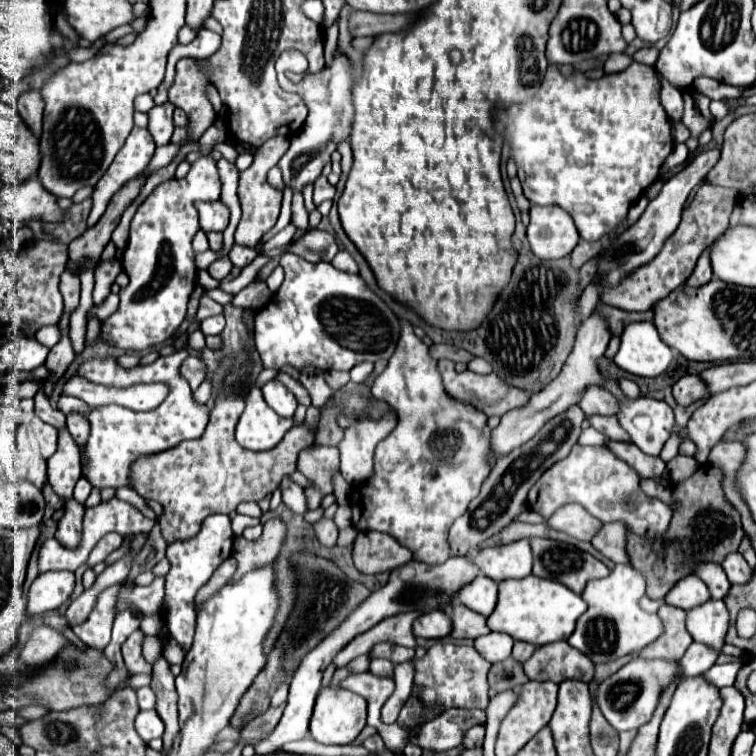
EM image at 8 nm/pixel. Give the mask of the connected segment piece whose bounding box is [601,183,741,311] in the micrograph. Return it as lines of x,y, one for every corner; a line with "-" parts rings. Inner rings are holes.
703,183
697,189
691,205
683,211
681,225
669,237
669,241
665,241
661,253
653,261
649,261
649,265
643,265
641,269
633,271
633,275
629,275
621,285
617,285
617,289
605,289
601,301
623,311
649,311
657,301
665,299
673,289
677,289
689,279
703,249
715,243
717,237
721,237
729,229
729,217
739,197
741,195
735,189

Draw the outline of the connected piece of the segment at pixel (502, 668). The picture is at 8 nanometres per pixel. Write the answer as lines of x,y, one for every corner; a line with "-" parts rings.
509,657
505,663
495,663
489,671
489,687
491,687
491,697
507,691
507,689
519,689
523,683
527,683
529,677
523,671
523,665

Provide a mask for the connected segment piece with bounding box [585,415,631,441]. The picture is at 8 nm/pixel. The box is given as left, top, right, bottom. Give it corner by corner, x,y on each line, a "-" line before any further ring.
585,415
585,419
591,423
591,427
595,427
597,431
601,431
603,435
607,435
613,441
631,441
629,435
619,427
615,417
603,417
603,415

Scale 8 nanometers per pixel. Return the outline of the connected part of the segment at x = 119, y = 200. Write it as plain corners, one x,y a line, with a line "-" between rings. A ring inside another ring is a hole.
135,179
129,181
117,195
113,195
107,211
97,221
97,225
89,227
81,237
69,243
69,263
67,263
69,269
79,271
79,261
85,257
99,261
99,255
105,249
105,245
111,241
111,233
117,227
125,207
137,197
141,185
143,181
135,181

